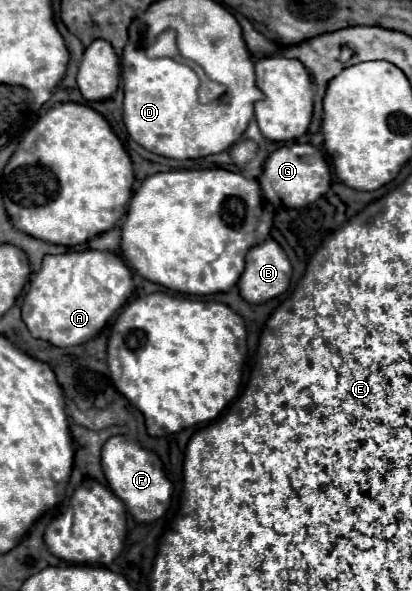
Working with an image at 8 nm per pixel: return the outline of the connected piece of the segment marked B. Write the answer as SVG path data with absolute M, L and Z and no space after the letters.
M268 239L248 251L238 289L248 303L264 303L288 289L290 275L292 267L284 249L274 239Z

